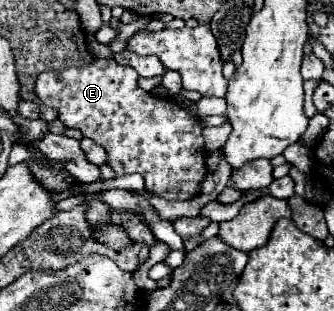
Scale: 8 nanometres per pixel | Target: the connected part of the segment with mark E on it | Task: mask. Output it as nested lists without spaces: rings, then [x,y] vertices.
[[[94,58],[92,64],[82,68],[66,68],[60,72],[44,72],[36,80],[36,94],[44,106],[58,112],[64,126],[80,130],[86,138],[100,144],[108,158],[106,164],[114,170],[114,178],[138,172],[144,178],[144,188],[166,200],[192,200],[202,194],[202,182],[206,180],[206,148],[202,138],[202,122],[192,116],[188,108],[178,104],[174,98],[154,96],[144,92],[136,84],[138,74],[134,68],[116,64],[114,58]]]

